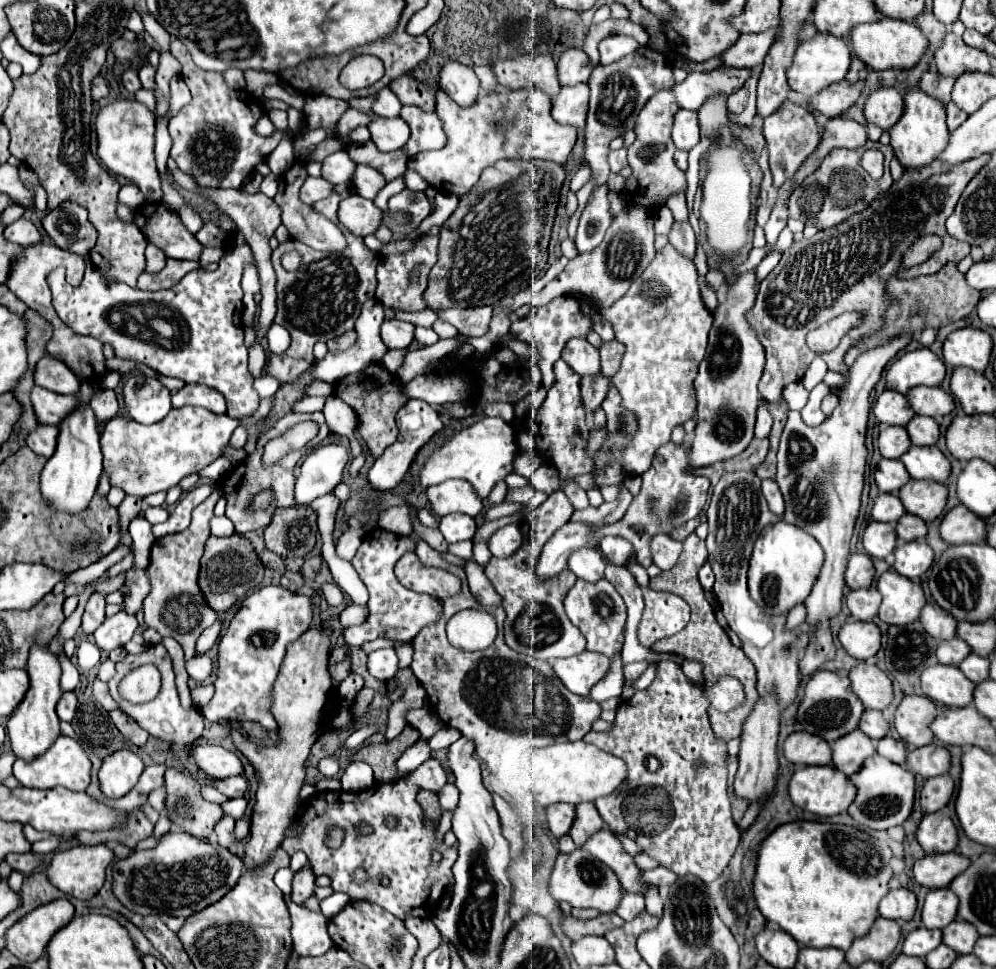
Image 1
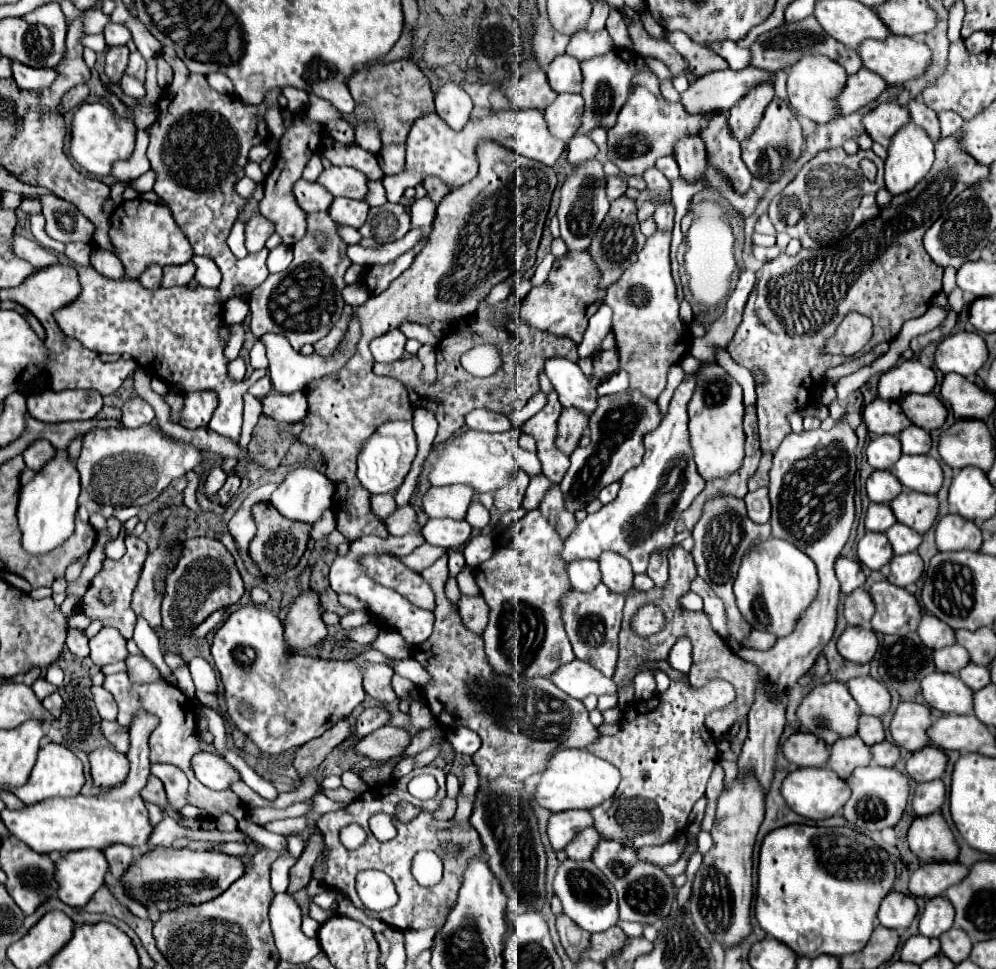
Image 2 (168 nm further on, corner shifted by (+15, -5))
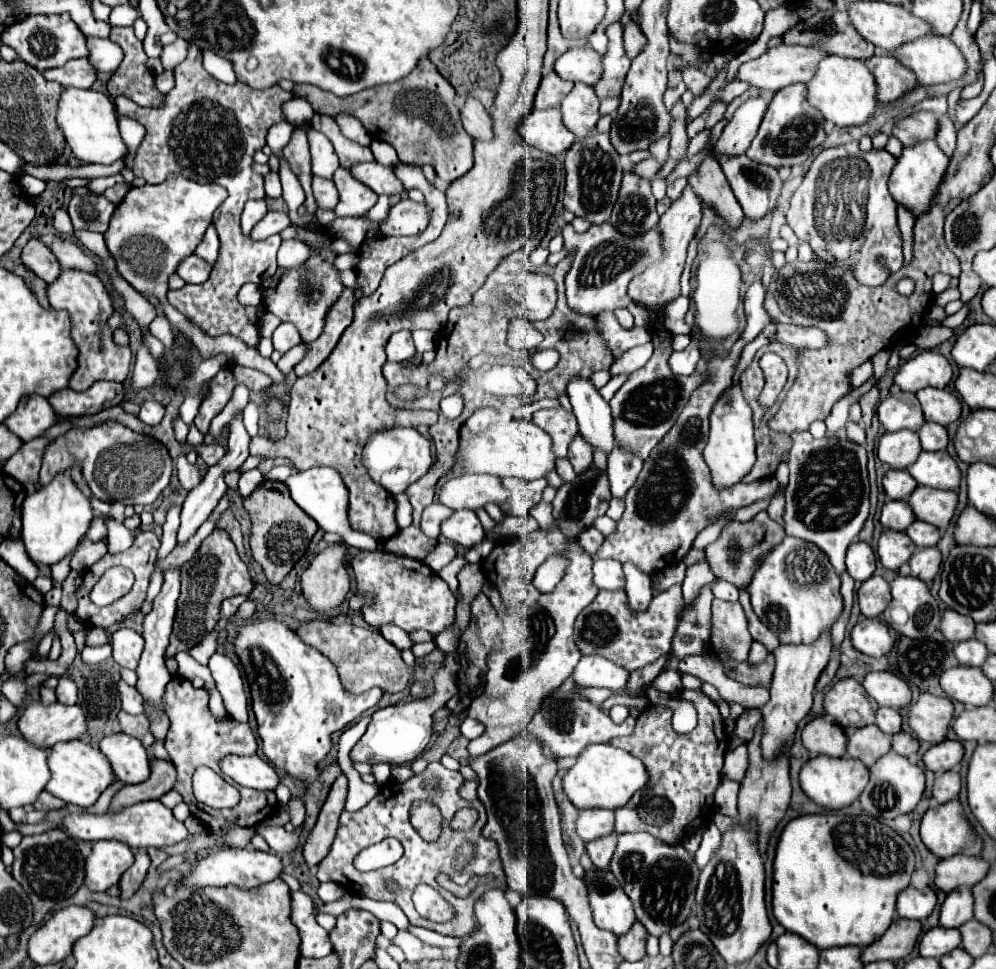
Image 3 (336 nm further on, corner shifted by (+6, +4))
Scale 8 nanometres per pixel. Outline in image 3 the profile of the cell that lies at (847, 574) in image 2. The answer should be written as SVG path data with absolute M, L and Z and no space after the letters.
M855 542L847 548L847 572L855 580L867 580L875 572L875 552L867 542Z

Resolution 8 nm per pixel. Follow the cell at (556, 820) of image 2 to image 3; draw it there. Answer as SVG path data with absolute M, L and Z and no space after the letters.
M599 808L581 810L577 818L577 832L585 842L613 834L615 832L613 810L599 810Z

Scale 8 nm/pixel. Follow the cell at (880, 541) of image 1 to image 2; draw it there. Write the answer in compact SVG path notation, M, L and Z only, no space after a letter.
M866 531L866 535L858 541L858 559L868 569L880 569L882 565L890 563L892 557L894 557L894 551L884 533Z

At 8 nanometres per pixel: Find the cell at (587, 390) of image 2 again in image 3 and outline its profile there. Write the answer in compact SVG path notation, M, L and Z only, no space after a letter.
M575 378L567 388L573 414L579 422L581 438L593 448L609 454L615 446L613 438L613 418L609 404L591 386L589 380Z

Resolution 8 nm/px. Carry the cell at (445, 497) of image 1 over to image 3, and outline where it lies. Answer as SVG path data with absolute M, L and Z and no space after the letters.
M463 474L445 482L439 498L441 504L453 510L479 510L487 504L507 502L511 492L501 484L501 478L491 474Z

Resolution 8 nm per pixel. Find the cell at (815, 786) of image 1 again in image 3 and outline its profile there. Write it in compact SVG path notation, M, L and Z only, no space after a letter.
M817 756L811 758L803 768L801 768L801 788L803 792L817 802L819 806L827 808L827 810L841 810L845 806L849 806L851 802L855 802L859 798L859 794L865 790L867 782L869 782L869 770L863 762L859 762L857 758L831 758L831 756Z

